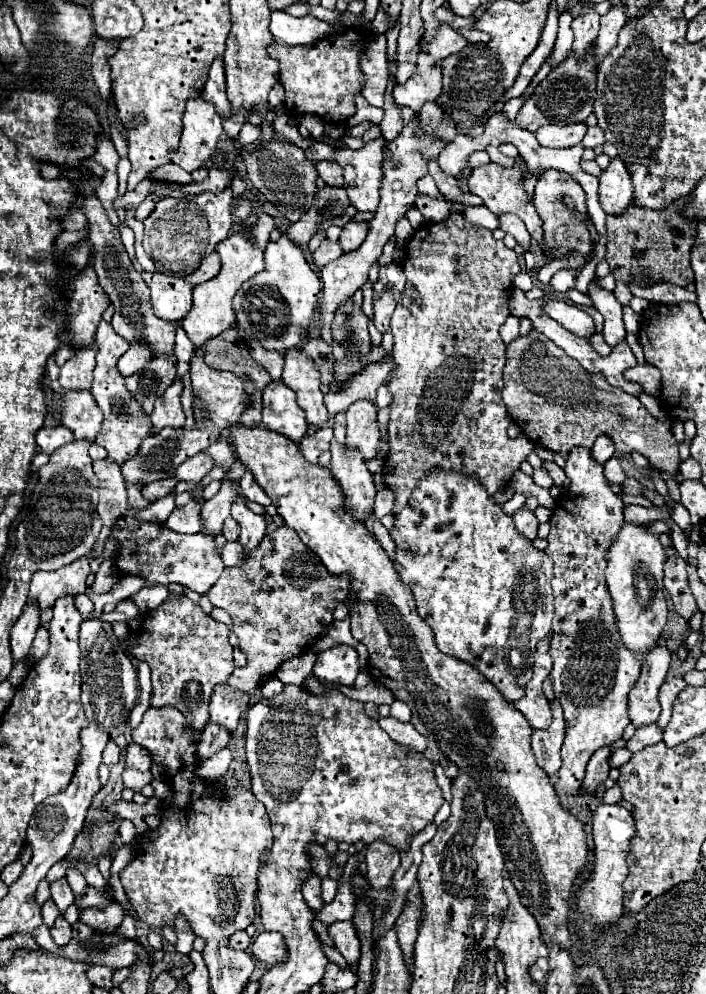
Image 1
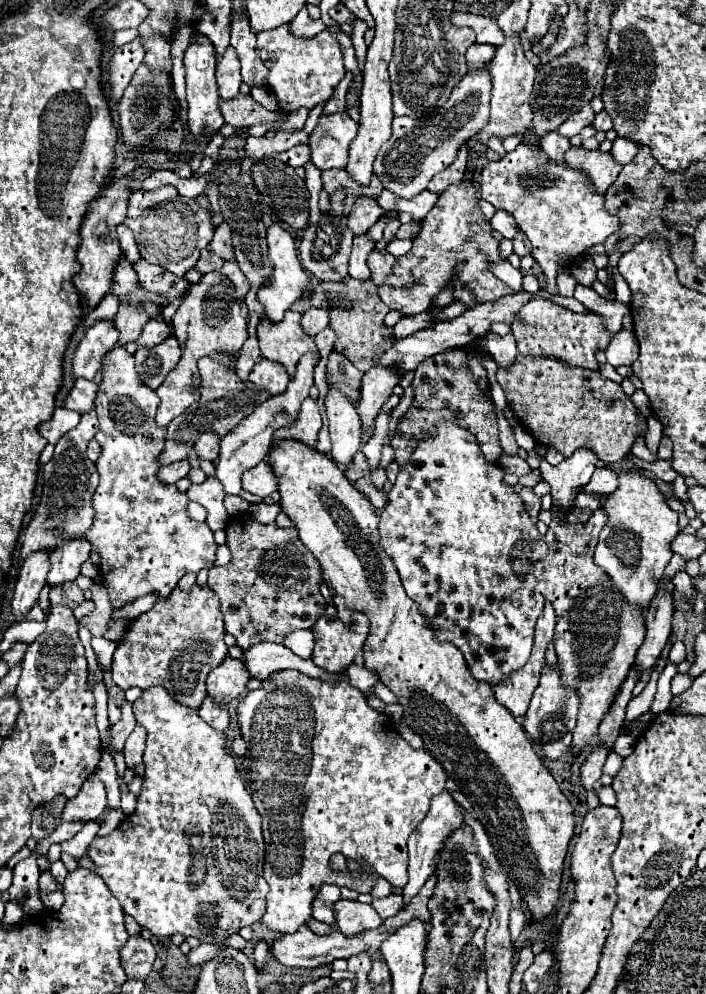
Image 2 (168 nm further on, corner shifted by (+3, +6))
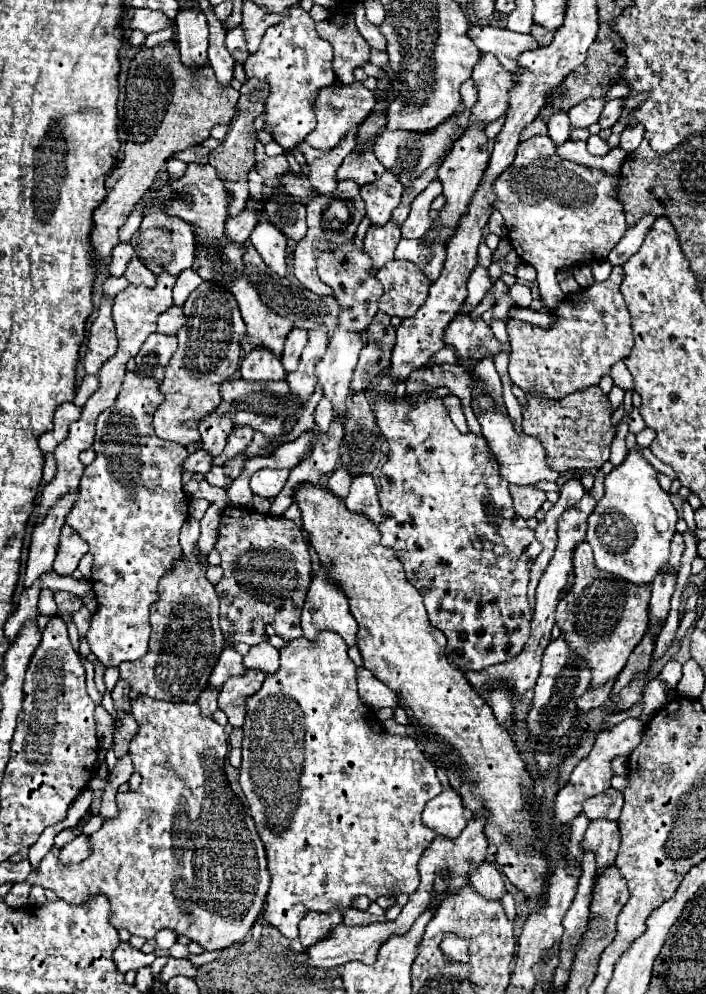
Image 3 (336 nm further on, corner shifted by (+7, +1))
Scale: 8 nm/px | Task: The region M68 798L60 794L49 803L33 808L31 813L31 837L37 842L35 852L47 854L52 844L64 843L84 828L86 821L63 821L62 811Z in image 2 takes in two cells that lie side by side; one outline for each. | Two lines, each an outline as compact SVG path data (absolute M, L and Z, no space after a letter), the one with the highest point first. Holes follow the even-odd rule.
M60 794L54 797L49 803L33 808L31 813L31 837L37 843L43 843L51 837L52 831L56 830L60 823L63 823L62 811L67 806L68 798Z
M63 821L60 823L60 826L56 830L52 831L51 837L48 837L47 840L43 843L37 843L35 846L35 852L40 854L47 854L49 847L52 844L64 843L64 841L69 840L80 832L81 828L84 828L86 821Z

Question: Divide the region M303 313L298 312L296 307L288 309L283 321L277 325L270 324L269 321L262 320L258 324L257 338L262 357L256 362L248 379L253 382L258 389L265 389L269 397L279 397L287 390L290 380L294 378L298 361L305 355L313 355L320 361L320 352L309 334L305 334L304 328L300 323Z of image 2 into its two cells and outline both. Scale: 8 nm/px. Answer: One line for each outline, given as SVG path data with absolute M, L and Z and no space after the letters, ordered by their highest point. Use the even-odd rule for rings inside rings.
M296 307L288 309L283 321L277 325L262 320L258 324L257 338L262 357L277 365L282 365L289 378L293 379L298 361L305 355L313 355L320 361L320 352L309 334L305 334L300 323L303 313Z
M260 357L255 364L248 376L249 382L253 382L258 389L265 389L269 397L279 397L279 394L287 390L291 379L282 365L264 357Z

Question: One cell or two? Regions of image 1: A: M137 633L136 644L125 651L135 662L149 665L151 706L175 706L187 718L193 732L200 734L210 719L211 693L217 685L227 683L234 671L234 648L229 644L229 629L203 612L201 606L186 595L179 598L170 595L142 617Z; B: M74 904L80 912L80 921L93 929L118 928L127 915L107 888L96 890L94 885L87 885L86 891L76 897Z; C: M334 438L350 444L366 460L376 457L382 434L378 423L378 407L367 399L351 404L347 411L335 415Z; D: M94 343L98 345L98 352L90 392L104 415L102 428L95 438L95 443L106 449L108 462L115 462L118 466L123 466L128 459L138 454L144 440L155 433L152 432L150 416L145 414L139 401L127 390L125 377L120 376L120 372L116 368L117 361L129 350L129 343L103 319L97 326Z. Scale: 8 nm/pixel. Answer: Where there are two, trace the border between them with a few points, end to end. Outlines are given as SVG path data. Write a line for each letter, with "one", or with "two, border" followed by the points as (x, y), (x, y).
A: one
B: two, border (113, 901), (102, 909), (89, 907), (80, 913)
C: two, border (344, 412), (345, 427), (345, 441)
D: one

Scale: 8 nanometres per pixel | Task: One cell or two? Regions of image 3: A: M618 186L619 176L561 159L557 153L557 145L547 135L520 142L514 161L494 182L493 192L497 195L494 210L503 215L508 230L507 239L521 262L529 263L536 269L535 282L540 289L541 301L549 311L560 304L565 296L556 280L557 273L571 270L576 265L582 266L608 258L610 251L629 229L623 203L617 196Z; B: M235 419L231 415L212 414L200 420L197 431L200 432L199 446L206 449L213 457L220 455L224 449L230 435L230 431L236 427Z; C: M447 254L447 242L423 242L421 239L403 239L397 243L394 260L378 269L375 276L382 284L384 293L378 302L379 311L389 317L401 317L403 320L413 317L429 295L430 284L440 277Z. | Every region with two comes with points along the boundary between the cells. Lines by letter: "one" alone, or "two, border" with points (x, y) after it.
A: one
B: one
C: two, border (395, 259), (410, 261), (431, 283)

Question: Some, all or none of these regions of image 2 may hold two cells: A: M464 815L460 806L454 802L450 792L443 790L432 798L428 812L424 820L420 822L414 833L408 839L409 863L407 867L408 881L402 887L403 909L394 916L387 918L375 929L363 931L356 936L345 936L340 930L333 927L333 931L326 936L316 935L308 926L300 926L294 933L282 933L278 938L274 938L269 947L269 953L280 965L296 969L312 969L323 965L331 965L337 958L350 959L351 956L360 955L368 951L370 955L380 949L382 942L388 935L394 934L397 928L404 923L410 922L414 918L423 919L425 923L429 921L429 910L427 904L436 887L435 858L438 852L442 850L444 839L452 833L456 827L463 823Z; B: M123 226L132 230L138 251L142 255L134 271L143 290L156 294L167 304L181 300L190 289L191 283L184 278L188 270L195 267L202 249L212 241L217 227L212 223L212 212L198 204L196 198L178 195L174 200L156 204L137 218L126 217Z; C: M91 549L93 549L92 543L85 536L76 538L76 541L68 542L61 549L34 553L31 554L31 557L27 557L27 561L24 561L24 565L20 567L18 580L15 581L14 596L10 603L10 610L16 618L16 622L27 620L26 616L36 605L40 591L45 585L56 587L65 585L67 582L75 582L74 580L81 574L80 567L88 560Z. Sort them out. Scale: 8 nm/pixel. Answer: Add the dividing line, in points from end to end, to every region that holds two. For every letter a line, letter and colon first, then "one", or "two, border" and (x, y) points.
A: two, border (433, 875), (423, 884), (410, 903), (403, 907)
B: two, border (142, 258), (163, 267), (183, 277)
C: two, border (49, 551), (46, 575), (47, 584)

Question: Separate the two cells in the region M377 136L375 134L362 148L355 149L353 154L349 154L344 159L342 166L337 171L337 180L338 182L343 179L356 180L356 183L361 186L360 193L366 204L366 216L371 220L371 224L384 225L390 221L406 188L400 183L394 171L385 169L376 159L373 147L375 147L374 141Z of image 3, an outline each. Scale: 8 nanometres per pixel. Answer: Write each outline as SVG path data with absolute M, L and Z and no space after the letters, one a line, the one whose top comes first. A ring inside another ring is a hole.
M375 134L362 148L355 149L353 154L349 154L344 159L342 166L337 171L338 182L343 179L352 179L356 180L360 186L364 186L379 179L382 173L387 170L375 157L373 147L375 147L374 141L377 136Z
M392 170L384 171L373 183L361 186L360 193L366 204L366 216L371 220L371 224L388 223L405 190Z

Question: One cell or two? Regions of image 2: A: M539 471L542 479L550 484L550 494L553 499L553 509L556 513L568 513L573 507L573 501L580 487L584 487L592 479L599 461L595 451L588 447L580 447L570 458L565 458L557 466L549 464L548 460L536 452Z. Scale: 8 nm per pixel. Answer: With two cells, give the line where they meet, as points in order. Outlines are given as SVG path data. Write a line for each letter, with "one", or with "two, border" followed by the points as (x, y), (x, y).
A: one

